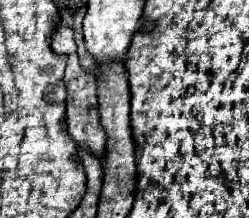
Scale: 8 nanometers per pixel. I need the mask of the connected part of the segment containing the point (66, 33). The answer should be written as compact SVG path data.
M60 23L56 27L56 35L52 37L52 49L56 53L62 53L62 55L76 53L76 43L74 43L74 37L72 37L72 29L66 23Z

